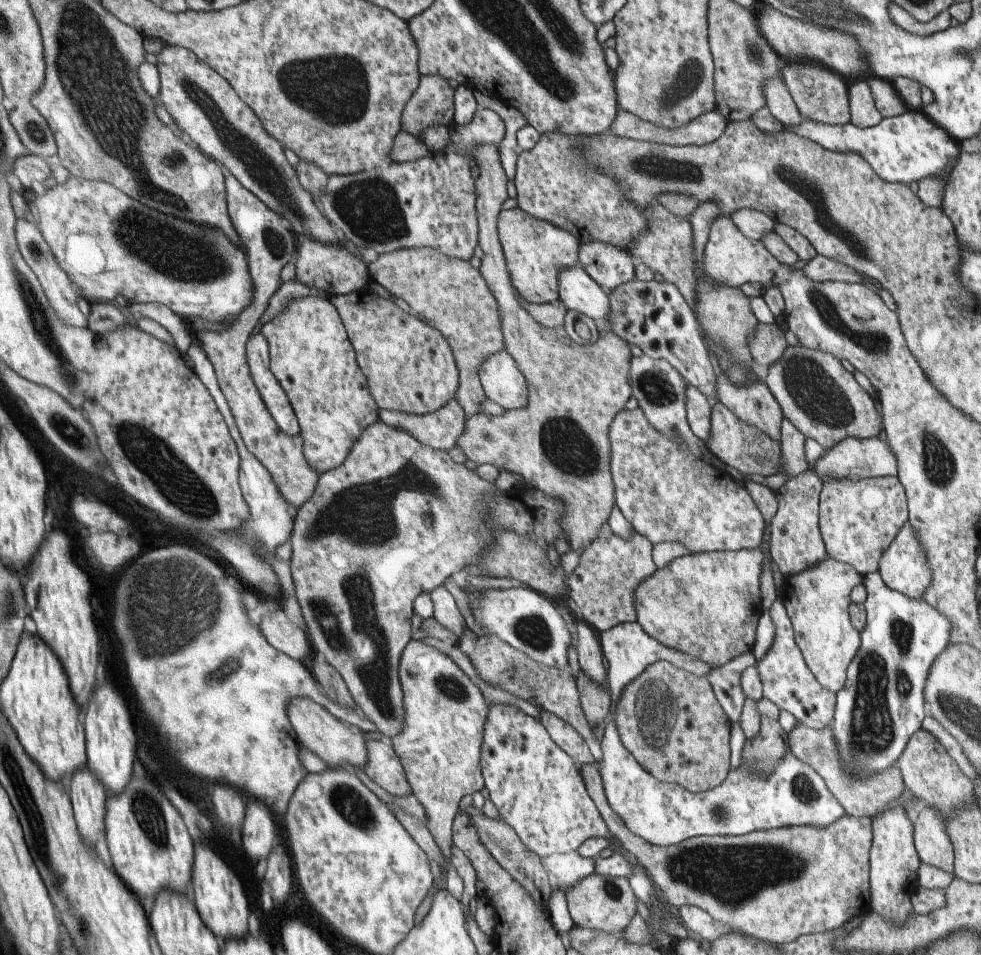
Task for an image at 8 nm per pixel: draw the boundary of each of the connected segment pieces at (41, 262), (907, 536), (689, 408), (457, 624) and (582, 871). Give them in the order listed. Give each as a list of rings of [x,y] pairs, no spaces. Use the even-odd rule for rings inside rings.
[[[16,219],[15,221],[15,240],[17,242],[17,248],[25,261],[25,264],[29,266],[31,272],[35,274],[35,278],[41,285],[41,290],[49,302],[49,306],[53,308],[55,316],[59,322],[63,322],[65,326],[74,326],[77,328],[87,327],[87,317],[84,316],[76,305],[76,300],[81,296],[75,284],[70,278],[59,268],[59,264],[55,262],[53,254],[41,233],[38,231],[37,226],[33,226],[25,219]]]
[[[908,520],[903,524],[903,528],[897,532],[895,538],[893,538],[893,542],[889,544],[889,548],[881,554],[878,560],[877,572],[887,588],[895,590],[907,596],[907,598],[921,599],[925,588],[929,586],[929,582],[931,582],[931,570],[927,566],[925,552],[919,546],[919,536],[913,534],[913,528],[911,528]]]
[[[691,385],[685,390],[685,418],[690,431],[702,442],[709,440],[711,404]]]
[[[438,586],[429,591],[433,608],[431,610],[432,617],[447,630],[450,630],[457,638],[461,636],[463,630],[467,629],[467,625],[463,621],[463,617],[459,614],[453,597],[445,588]]]
[[[576,854],[565,856],[551,855],[541,860],[543,870],[549,875],[555,888],[565,892],[565,888],[575,886],[579,878],[594,872],[594,858],[577,856]]]

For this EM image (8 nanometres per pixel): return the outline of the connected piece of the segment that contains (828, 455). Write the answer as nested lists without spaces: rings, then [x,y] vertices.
[[[885,437],[845,438],[845,440],[837,442],[835,446],[823,450],[821,458],[813,466],[808,466],[808,469],[816,474],[823,484],[829,478],[845,478],[845,480],[856,481],[862,478],[896,476],[897,462],[895,462],[893,452],[889,450]]]

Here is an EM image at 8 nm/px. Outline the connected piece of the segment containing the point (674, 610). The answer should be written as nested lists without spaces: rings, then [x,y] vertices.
[[[759,547],[755,550],[691,553],[675,558],[663,568],[656,568],[655,572],[642,580],[633,591],[636,623],[653,640],[673,650],[687,653],[715,667],[724,665],[735,656],[751,651],[753,646],[757,620],[762,612],[759,576],[765,558],[767,554],[763,554]]]

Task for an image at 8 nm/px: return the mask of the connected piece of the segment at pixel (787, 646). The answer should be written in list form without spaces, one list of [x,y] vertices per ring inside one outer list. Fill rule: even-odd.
[[[779,596],[771,603],[767,612],[769,612],[769,618],[771,618],[773,628],[775,628],[773,644],[765,652],[765,656],[761,660],[755,659],[753,664],[761,683],[762,697],[770,700],[778,709],[789,712],[797,722],[813,730],[829,727],[831,720],[833,720],[835,694],[823,688],[811,675],[811,671],[807,668],[803,656],[797,648],[797,643],[793,640],[791,622],[787,618],[787,613]]]

